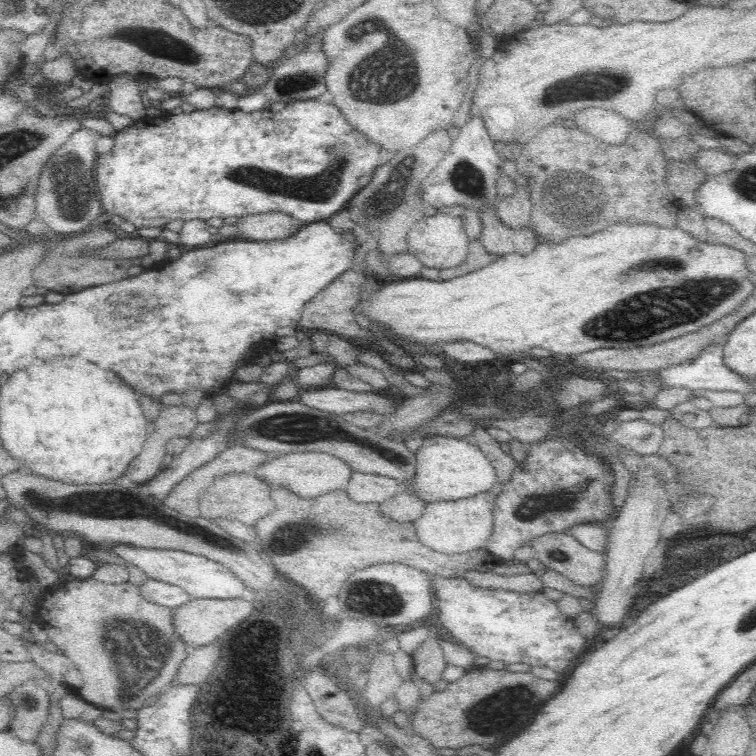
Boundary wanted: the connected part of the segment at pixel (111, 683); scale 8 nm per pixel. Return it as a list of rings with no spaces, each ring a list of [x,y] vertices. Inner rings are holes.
[[[91,577],[70,582],[56,582],[45,590],[36,602],[40,625],[51,642],[56,644],[82,675],[83,683],[78,694],[100,708],[120,712],[120,708],[138,710],[147,697],[161,694],[175,680],[178,667],[190,649],[174,632],[172,610],[142,600],[140,589],[125,580],[118,584],[104,584]]]

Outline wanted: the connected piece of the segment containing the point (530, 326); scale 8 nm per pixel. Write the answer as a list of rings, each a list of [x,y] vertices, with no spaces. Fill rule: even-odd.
[[[614,224],[592,236],[570,236],[560,244],[540,242],[542,240],[539,239],[534,252],[528,256],[511,253],[482,270],[446,282],[414,278],[381,285],[370,300],[362,300],[356,307],[370,321],[385,326],[387,334],[398,334],[398,338],[418,344],[468,340],[471,346],[484,346],[497,354],[526,355],[540,346],[539,350],[550,350],[550,354],[572,357],[572,354],[597,348],[652,346],[696,332],[738,308],[755,290],[755,285],[748,278],[752,272],[744,266],[744,253],[722,244],[714,246],[698,242],[680,228]],[[636,298],[636,308],[632,308],[632,302],[622,302]]]

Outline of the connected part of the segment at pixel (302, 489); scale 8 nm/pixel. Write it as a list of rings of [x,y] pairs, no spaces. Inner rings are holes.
[[[296,452],[277,455],[251,470],[251,474],[273,487],[284,487],[292,490],[302,498],[316,498],[320,494],[344,488],[354,470],[344,460],[325,452]],[[278,484],[278,486],[276,486]]]

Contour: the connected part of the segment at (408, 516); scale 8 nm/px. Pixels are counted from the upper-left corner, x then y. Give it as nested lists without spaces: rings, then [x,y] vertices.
[[[401,490],[397,495],[379,504],[380,512],[388,514],[388,518],[398,520],[399,523],[413,522],[422,516],[426,502],[414,493]]]

